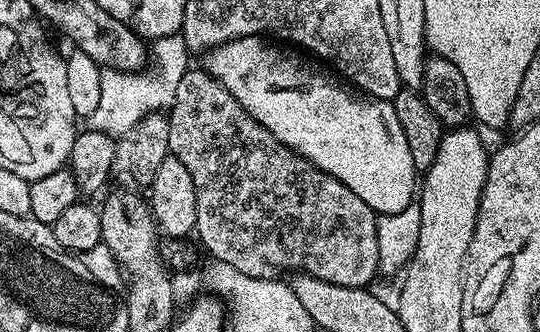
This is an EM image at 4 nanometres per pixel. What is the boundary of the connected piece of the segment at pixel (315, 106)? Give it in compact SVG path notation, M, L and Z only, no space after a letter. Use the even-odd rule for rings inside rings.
M263 36L239 37L207 50L203 54L202 65L211 77L226 87L226 91L230 91L230 95L234 95L234 99L238 99L238 103L242 103L242 107L246 107L250 115L254 115L254 119L258 119L258 123L262 123L262 127L266 127L266 131L270 131L270 135L334 179L346 183L346 187L350 187L350 191L354 191L354 195L358 195L358 199L362 199L362 203L370 206L376 214L406 211L418 193L418 171L414 167L414 159L410 159L410 146L406 144L402 123L398 123L398 111L394 111L390 101L380 101L353 91L323 64L291 51L296 52Z

